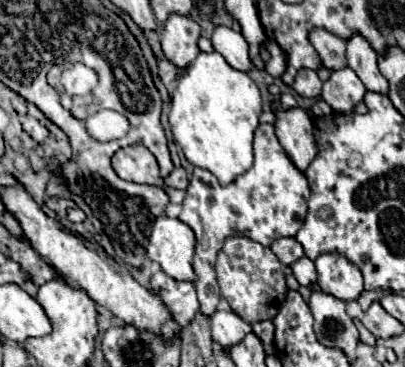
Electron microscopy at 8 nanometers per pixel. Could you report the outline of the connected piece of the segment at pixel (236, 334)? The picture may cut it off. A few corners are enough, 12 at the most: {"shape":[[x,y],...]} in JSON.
{"shape":[[233,311],[209,317],[213,341],[225,349],[239,343],[251,325]]}

